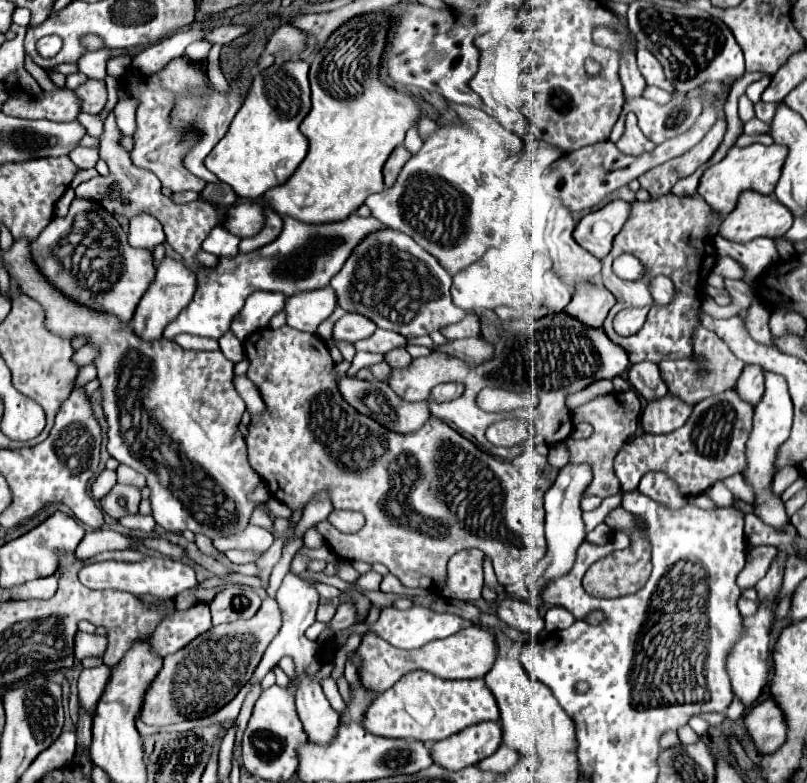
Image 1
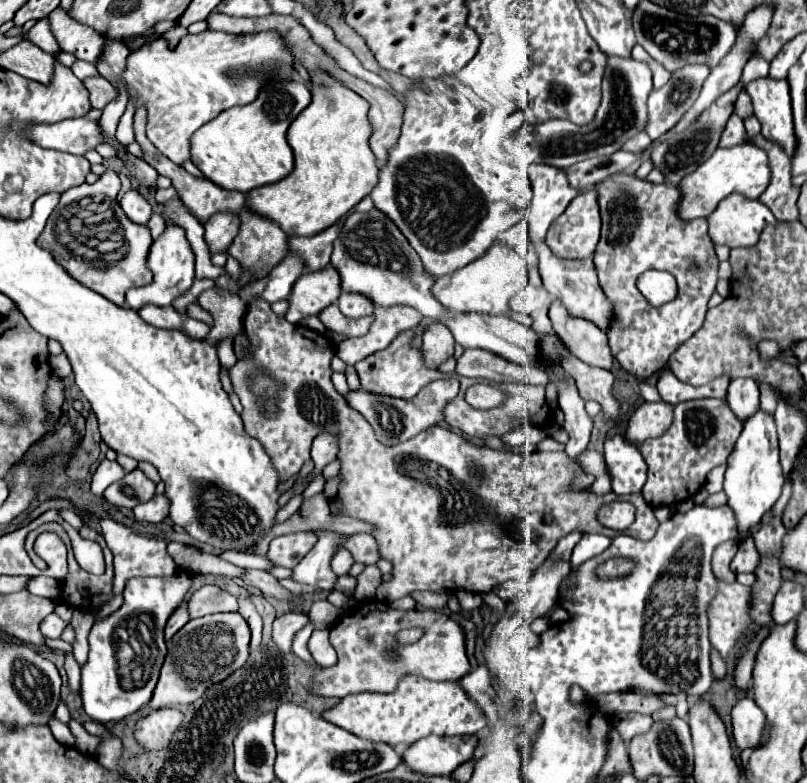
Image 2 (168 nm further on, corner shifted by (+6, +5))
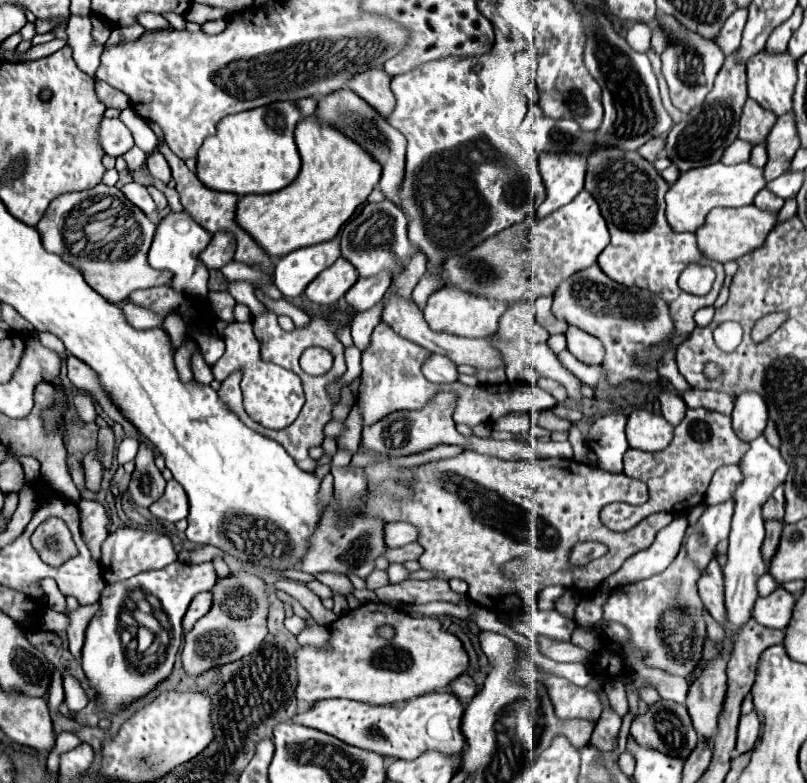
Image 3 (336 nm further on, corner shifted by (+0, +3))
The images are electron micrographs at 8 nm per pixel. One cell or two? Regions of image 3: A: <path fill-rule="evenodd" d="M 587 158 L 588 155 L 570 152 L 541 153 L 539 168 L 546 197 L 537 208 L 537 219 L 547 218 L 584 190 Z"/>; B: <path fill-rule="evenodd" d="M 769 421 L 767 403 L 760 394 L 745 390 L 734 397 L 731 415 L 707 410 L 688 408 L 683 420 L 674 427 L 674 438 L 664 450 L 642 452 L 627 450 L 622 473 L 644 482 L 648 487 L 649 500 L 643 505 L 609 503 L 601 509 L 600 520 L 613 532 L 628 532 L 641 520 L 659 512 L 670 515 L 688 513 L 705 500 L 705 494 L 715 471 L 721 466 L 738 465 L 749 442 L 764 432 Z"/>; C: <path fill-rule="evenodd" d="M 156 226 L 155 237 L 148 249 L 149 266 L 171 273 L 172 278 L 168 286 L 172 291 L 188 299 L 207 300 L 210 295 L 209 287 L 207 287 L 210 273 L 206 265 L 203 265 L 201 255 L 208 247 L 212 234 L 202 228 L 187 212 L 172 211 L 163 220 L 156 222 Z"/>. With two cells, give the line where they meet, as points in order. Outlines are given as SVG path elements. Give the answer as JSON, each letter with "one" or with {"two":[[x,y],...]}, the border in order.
{"A":"one","B":{"two":[[731,415],[734,431],[748,442]]},"C":"one"}

